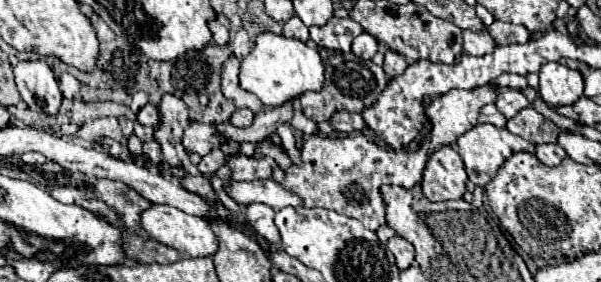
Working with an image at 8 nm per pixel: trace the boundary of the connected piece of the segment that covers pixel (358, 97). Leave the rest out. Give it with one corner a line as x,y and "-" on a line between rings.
353,52
347,54
331,54
325,60
325,82
319,92
305,92
301,94
301,110
313,122
327,122
335,112
361,112
365,106
371,106
377,100
377,94
387,86
389,78
385,76
383,68
373,64
371,60
361,60

